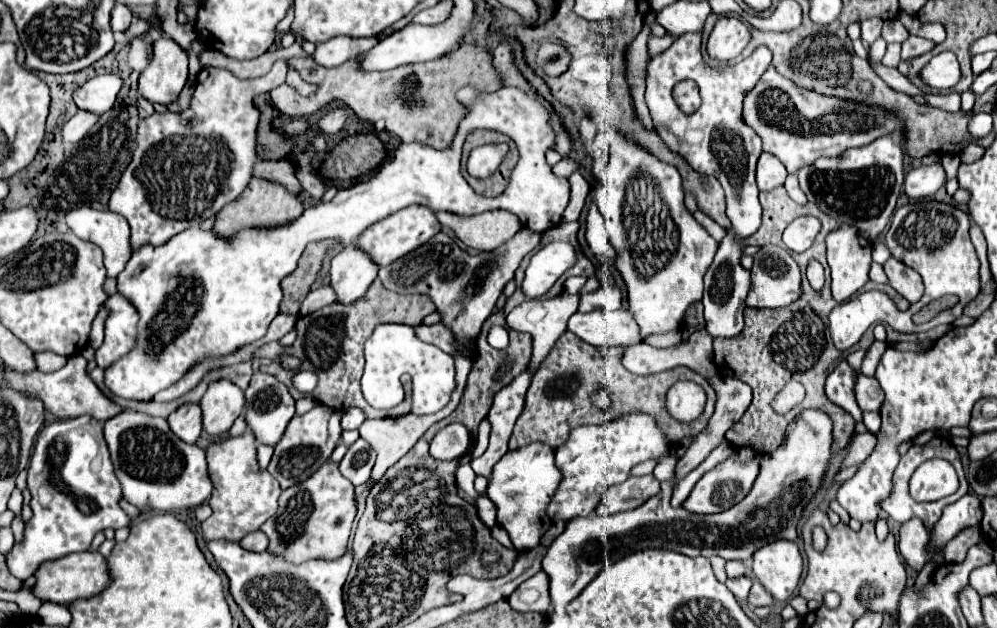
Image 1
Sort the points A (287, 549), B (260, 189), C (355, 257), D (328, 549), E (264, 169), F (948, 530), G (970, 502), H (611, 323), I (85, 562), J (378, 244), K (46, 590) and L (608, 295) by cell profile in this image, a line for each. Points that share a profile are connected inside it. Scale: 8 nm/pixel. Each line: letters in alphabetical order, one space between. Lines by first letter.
A D
B
C
E
F G
H
I K
J
L

